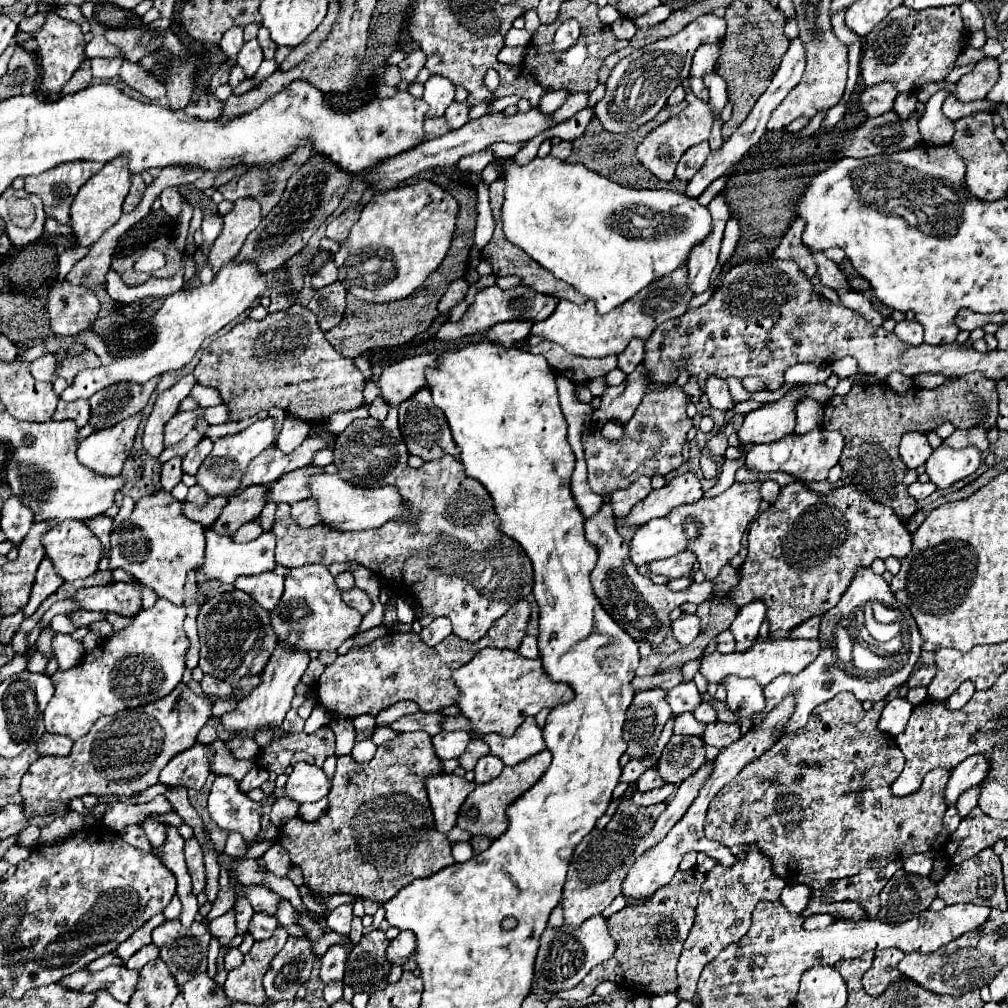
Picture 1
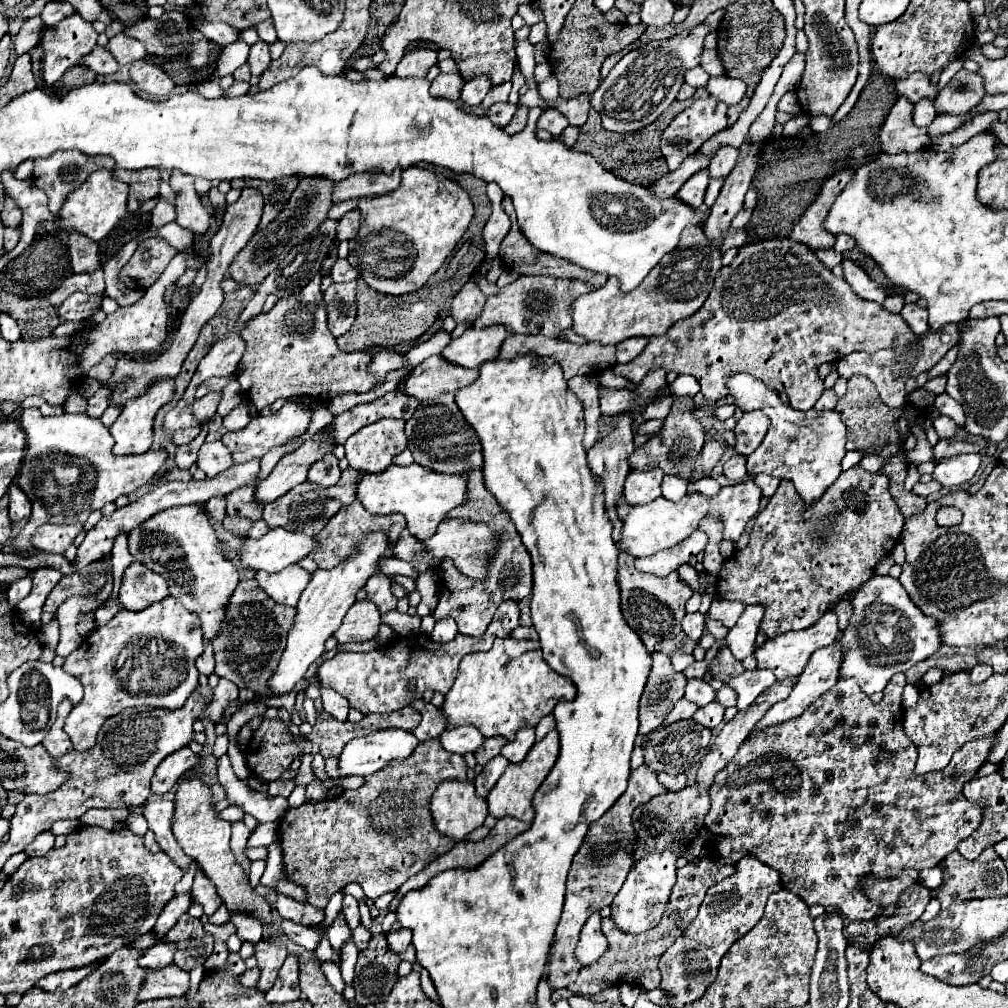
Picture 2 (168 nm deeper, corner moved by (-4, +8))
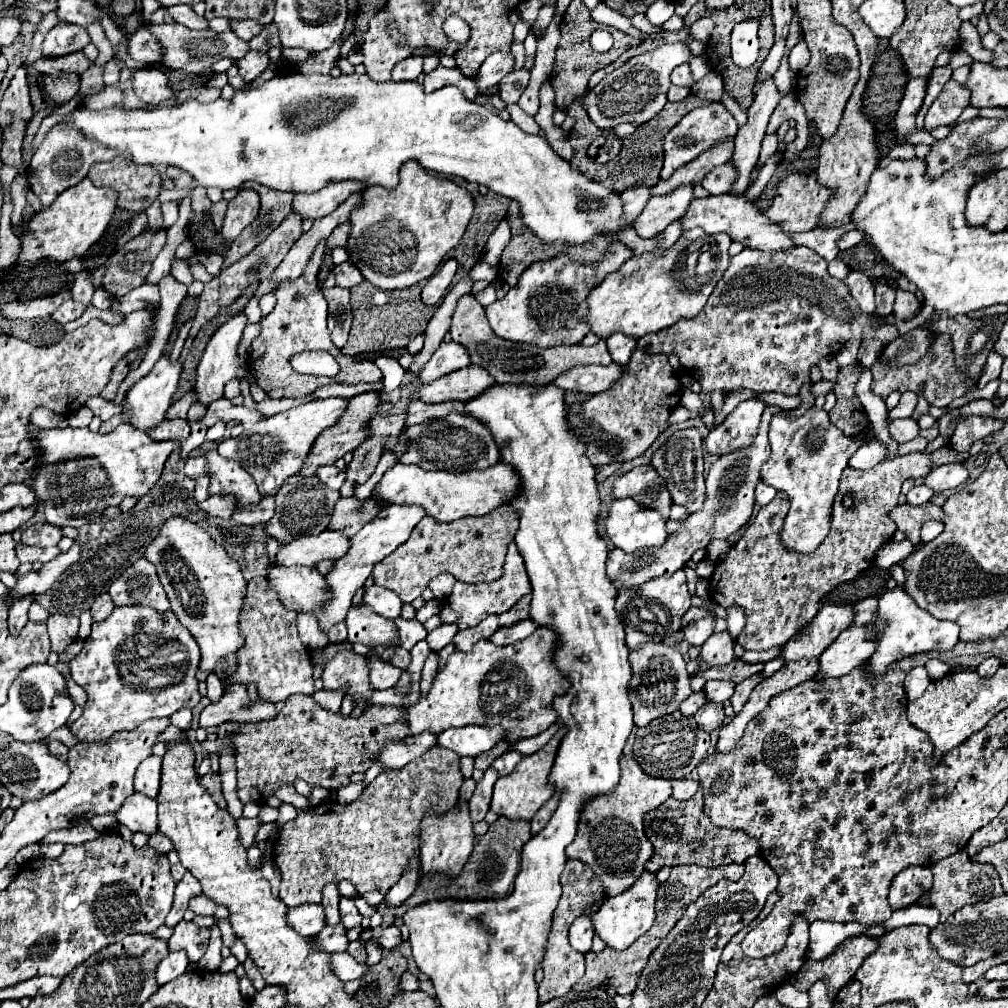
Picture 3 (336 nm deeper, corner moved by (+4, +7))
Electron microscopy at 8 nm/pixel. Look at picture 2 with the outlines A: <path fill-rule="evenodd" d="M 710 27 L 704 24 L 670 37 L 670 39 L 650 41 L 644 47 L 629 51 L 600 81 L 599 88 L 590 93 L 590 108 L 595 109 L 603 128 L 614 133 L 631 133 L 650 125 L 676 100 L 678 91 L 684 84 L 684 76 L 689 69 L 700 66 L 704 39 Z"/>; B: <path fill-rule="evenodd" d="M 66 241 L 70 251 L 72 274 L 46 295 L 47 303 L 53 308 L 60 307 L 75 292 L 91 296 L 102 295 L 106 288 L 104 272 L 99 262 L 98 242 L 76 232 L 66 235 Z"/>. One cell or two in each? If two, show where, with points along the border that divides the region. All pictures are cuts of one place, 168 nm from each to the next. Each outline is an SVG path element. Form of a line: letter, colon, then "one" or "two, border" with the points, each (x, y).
A: one
B: two, border (100, 266), (89, 273), (72, 274)

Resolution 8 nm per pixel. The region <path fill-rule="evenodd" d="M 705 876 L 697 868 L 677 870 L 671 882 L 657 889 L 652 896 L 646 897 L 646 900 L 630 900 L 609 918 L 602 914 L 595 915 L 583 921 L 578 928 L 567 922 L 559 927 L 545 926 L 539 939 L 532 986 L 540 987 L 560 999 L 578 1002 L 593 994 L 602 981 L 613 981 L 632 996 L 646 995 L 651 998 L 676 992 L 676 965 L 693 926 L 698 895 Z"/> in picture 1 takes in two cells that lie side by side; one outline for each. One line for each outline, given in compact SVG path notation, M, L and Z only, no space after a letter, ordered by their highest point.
M697 868L677 870L671 882L657 889L652 896L646 897L646 900L630 900L620 911L613 913L611 917L607 918L607 924L612 938L615 938L616 944L618 944L615 955L591 969L591 972L587 973L587 976L578 985L572 989L561 991L556 996L567 1001L583 1001L594 993L593 990L602 981L613 981L618 987L628 990L632 996L646 995L651 998L676 992L676 965L691 926L693 926L698 895L705 876L706 874L701 873Z
M602 914L589 917L578 928L563 922L559 927L545 926L539 939L539 949L534 963L532 986L540 987L555 996L578 985L595 966L615 955L618 948L608 929L607 918Z

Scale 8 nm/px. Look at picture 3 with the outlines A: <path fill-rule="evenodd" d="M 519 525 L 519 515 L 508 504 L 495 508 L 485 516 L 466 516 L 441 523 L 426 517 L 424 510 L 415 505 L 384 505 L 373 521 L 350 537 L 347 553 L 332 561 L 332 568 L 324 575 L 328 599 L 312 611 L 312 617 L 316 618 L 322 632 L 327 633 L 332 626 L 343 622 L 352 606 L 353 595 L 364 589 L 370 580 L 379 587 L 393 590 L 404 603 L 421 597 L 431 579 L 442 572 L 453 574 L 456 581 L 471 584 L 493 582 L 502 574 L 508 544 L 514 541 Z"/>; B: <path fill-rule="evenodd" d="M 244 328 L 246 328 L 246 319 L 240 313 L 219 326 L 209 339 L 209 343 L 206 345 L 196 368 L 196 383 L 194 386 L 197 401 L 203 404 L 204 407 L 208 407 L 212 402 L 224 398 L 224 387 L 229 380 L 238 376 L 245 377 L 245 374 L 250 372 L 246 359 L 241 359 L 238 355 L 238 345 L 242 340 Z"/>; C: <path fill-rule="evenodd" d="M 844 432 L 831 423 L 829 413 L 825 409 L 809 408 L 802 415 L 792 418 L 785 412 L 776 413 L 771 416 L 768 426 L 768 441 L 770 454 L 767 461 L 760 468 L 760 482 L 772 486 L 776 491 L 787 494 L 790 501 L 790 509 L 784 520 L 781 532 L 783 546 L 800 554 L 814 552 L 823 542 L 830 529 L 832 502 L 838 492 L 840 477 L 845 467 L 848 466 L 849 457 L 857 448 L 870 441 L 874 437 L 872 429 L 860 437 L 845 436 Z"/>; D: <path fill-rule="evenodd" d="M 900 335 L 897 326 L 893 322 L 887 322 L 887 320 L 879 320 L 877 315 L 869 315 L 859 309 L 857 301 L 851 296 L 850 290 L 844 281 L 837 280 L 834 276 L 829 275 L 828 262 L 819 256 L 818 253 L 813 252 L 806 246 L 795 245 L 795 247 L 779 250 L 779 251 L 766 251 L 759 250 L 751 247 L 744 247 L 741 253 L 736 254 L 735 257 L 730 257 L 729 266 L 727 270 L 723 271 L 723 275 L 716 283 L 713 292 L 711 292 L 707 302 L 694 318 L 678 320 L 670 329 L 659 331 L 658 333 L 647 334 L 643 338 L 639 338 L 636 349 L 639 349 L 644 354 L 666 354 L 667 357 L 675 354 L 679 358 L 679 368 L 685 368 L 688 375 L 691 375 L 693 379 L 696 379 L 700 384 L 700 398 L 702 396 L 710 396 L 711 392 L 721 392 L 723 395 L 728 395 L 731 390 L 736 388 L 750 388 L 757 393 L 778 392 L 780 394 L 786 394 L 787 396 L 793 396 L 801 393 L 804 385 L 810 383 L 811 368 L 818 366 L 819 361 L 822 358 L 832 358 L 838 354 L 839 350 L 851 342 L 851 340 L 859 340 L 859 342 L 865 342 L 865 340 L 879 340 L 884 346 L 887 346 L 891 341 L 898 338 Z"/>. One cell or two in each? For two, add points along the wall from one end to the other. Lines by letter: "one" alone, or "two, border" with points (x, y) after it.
A: two, border (425, 517), (412, 529), (401, 545), (388, 553), (373, 568), (371, 579)
B: one
C: one
D: one

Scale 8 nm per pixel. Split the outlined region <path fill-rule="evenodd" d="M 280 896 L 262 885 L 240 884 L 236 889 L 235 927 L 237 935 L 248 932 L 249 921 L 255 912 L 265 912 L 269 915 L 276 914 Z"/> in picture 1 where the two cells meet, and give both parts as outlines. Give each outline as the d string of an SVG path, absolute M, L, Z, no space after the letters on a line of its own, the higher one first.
M240 884L236 889L236 899L239 897L246 897L255 912L265 912L274 916L280 899L280 896L270 891L268 887L243 884Z
M239 897L239 899L236 899L234 909L236 911L236 933L237 935L244 935L245 932L248 932L249 921L251 920L251 917L254 915L255 911L251 907L251 904L247 902L246 897Z

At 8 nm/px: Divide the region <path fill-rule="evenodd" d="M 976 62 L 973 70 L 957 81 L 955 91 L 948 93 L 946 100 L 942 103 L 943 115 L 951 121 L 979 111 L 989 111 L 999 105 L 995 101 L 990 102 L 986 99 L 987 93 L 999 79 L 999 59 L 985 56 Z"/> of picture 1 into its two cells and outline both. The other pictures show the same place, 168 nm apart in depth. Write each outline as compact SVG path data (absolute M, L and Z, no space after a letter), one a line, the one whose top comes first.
M985 56L977 60L972 71L963 75L957 81L953 94L961 102L978 101L985 99L989 90L999 79L1000 63L997 57Z
M948 93L946 100L942 103L941 110L943 111L943 115L945 115L951 121L956 121L957 119L961 119L966 117L967 115L973 115L973 113L977 113L979 111L989 111L999 104L994 102L990 102L988 99L978 99L978 101L971 102L961 102L954 94Z

